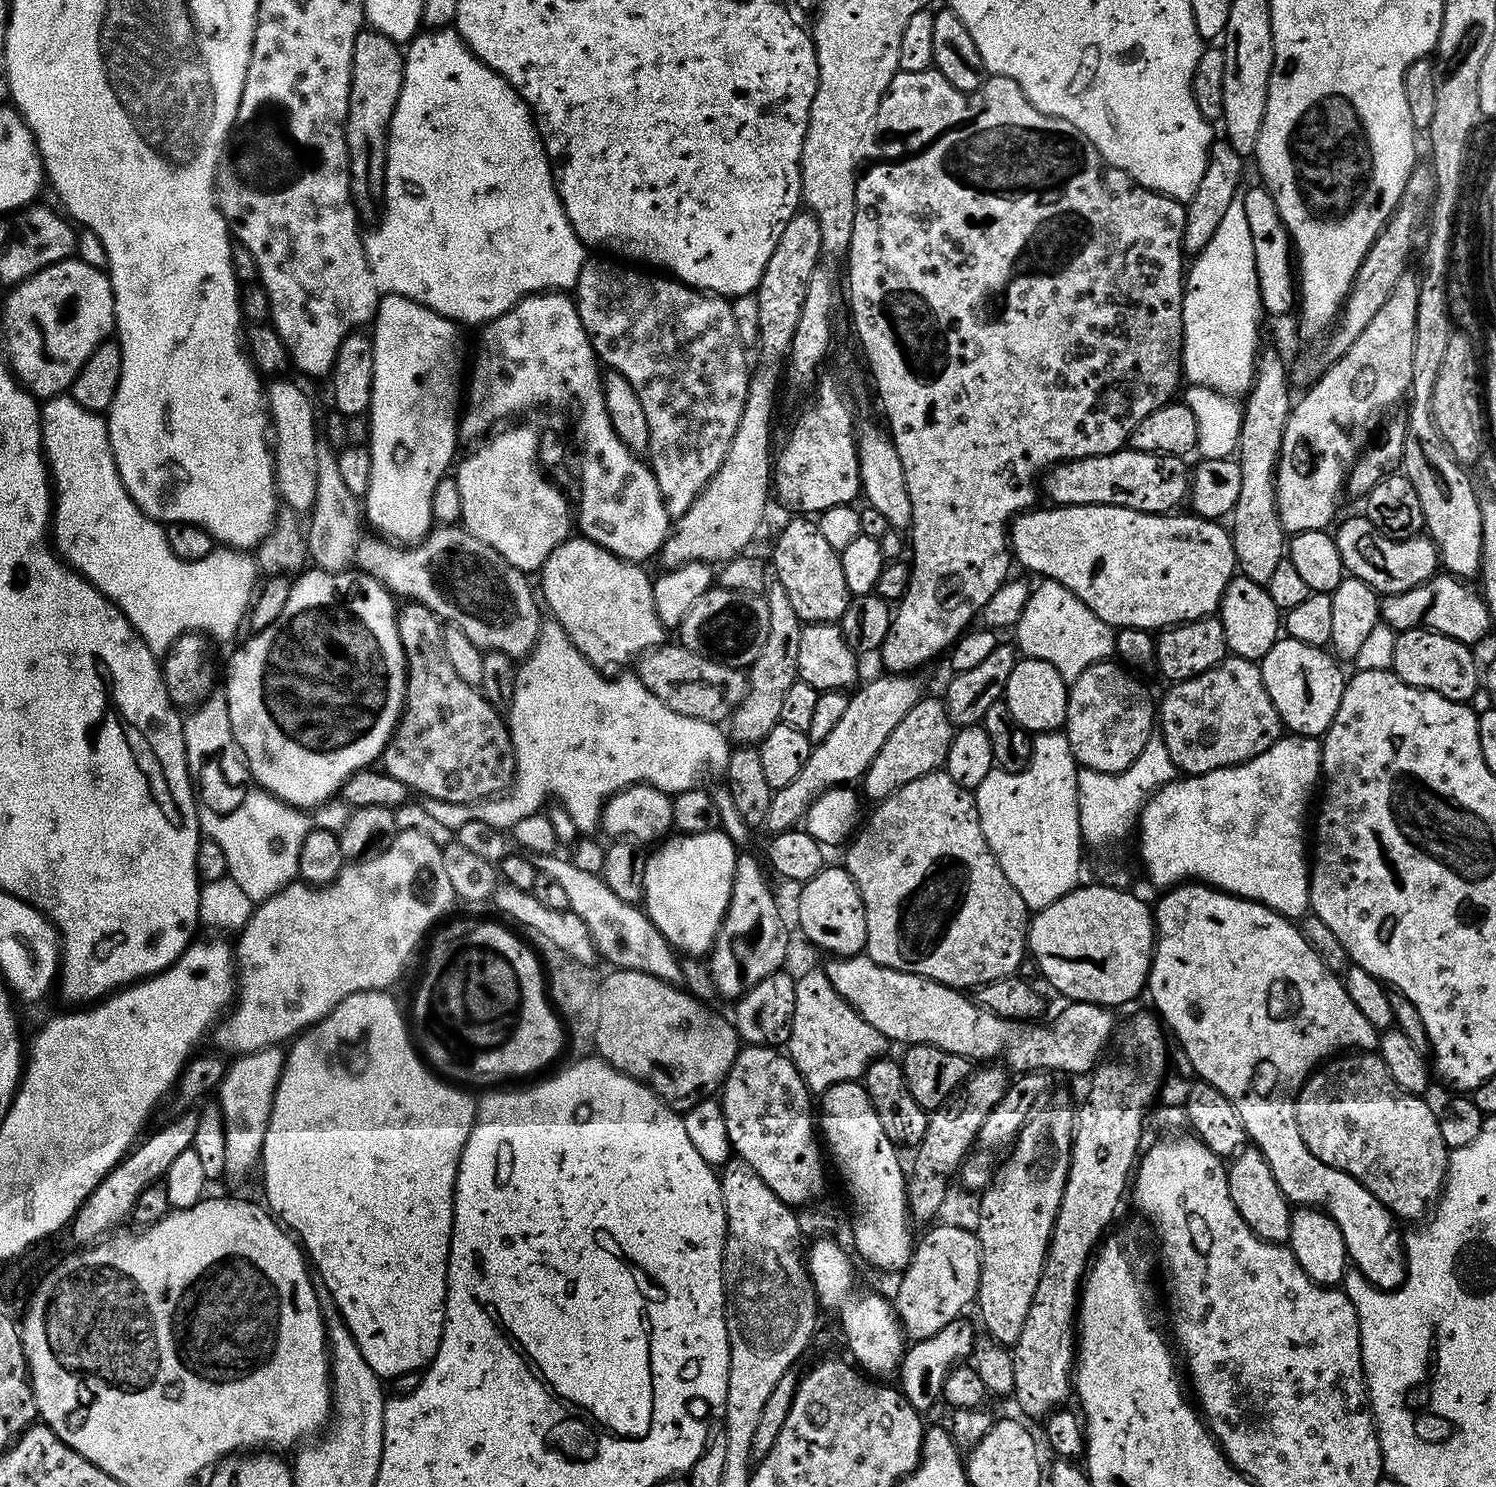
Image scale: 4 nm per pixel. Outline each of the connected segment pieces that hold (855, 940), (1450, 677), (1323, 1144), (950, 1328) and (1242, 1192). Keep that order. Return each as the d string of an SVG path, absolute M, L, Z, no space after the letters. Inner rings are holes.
M825 866L814 878L803 881L804 889L802 898L798 902L798 910L794 914L794 920L800 923L804 936L812 944L825 948L829 957L850 957L861 955L866 948L866 910L860 897L858 886L854 878L843 866Z
M1429 628L1396 632L1391 669L1408 685L1429 689L1460 703L1471 701L1474 690L1480 686L1480 670L1473 660L1471 647Z
M1356 1050L1341 1055L1339 1059L1329 1059L1304 1081L1294 1099L1298 1134L1302 1134L1302 1142L1306 1142L1306 1150L1310 1150L1314 1158L1362 1182L1362 1186L1366 1186L1366 1190L1370 1190L1370 1194L1374 1194L1374 1198L1378 1198L1378 1202L1386 1205L1388 1211L1401 1221L1420 1222L1433 1211L1448 1177L1450 1151L1442 1140L1437 1109L1432 1109L1424 1096L1402 1090L1402 1086L1394 1082L1386 1062L1375 1051Z
M965 1317L952 1319L936 1334L928 1339L913 1341L906 1349L898 1369L900 1389L908 1404L916 1411L926 1412L936 1400L939 1401L944 1389L945 1378L955 1364L965 1361L972 1352L976 1341L973 1326Z
M1248 1146L1235 1153L1231 1163L1227 1165L1228 1185L1230 1198L1234 1206L1238 1206L1238 1214L1242 1214L1246 1226L1250 1226L1254 1234L1271 1244L1284 1244L1290 1234L1293 1209L1282 1190L1278 1190L1278 1182L1274 1182L1274 1170L1270 1170L1270 1162L1266 1162L1264 1155L1255 1146Z

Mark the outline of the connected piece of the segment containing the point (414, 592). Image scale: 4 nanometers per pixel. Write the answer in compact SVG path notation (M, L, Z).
M436 526L417 544L404 546L376 538L372 546L360 544L356 549L355 565L384 585L389 592L407 598L417 604L425 604L441 621L458 626L474 646L484 652L501 652L513 658L523 658L531 652L538 636L542 613L537 593L528 585L529 577L518 571L502 554L498 554L486 542L474 538L471 532L460 526Z

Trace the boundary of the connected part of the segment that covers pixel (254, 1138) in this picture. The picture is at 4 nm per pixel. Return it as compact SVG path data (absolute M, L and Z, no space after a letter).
M272 1045L256 1052L243 1053L227 1065L216 1098L224 1120L224 1173L228 1178L244 1177L255 1164L257 1167L263 1155L268 1120L272 1114L273 1099L284 1070L285 1059L285 1049L281 1045Z

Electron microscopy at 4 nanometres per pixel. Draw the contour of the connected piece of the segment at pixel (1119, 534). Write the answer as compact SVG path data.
M1105 504L1047 507L1021 512L1013 519L1010 551L1015 563L1037 572L1037 577L1066 586L1066 590L1086 602L1086 606L1114 630L1163 630L1174 624L1185 624L1187 620L1213 615L1220 607L1226 586L1237 575L1232 533L1225 525L1223 528L1223 523L1195 514L1157 514Z

